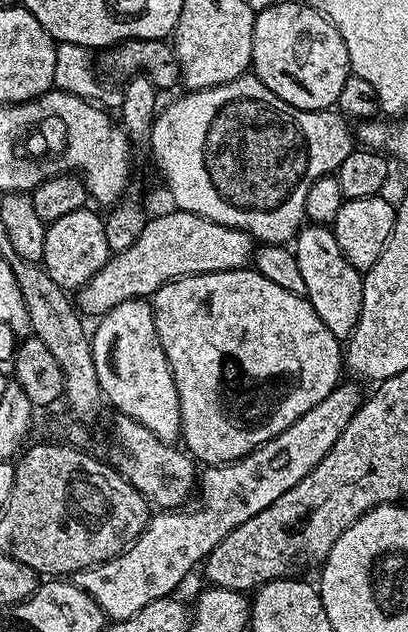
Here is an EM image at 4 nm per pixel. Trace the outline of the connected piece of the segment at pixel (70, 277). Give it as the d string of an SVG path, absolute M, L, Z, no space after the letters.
M87 207L71 211L46 226L41 264L48 275L65 291L77 291L82 286L89 285L90 280L102 270L104 263L112 256L108 239L104 239L105 220L101 216L97 217L92 209Z

